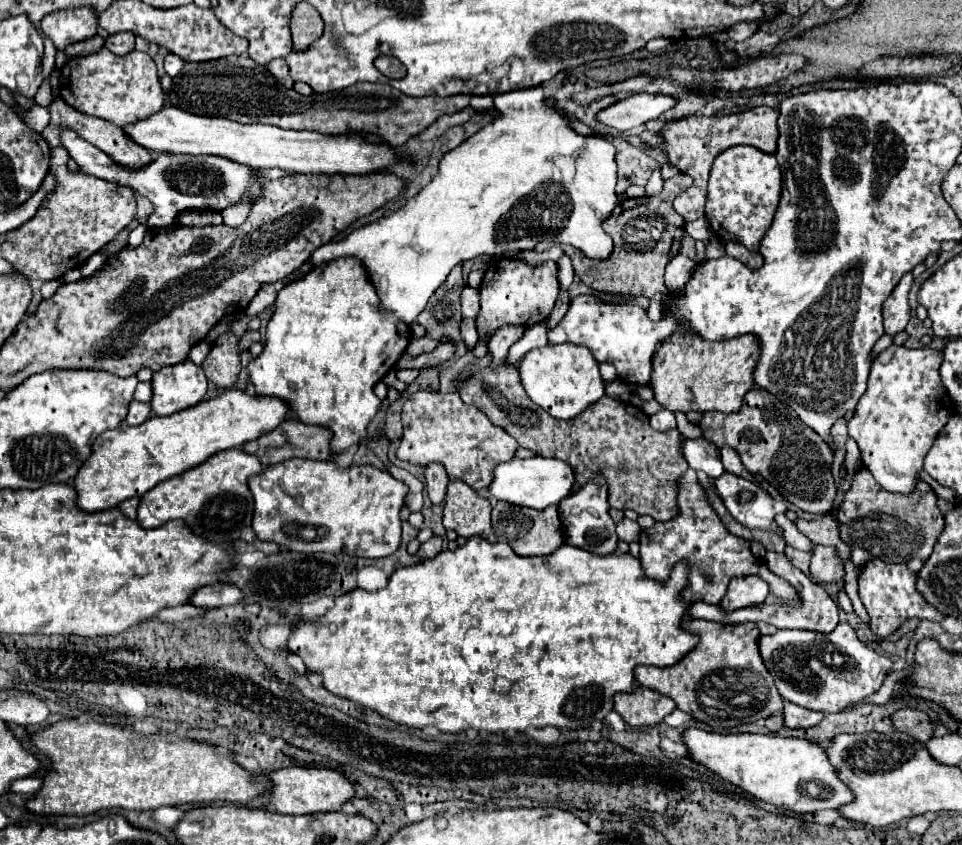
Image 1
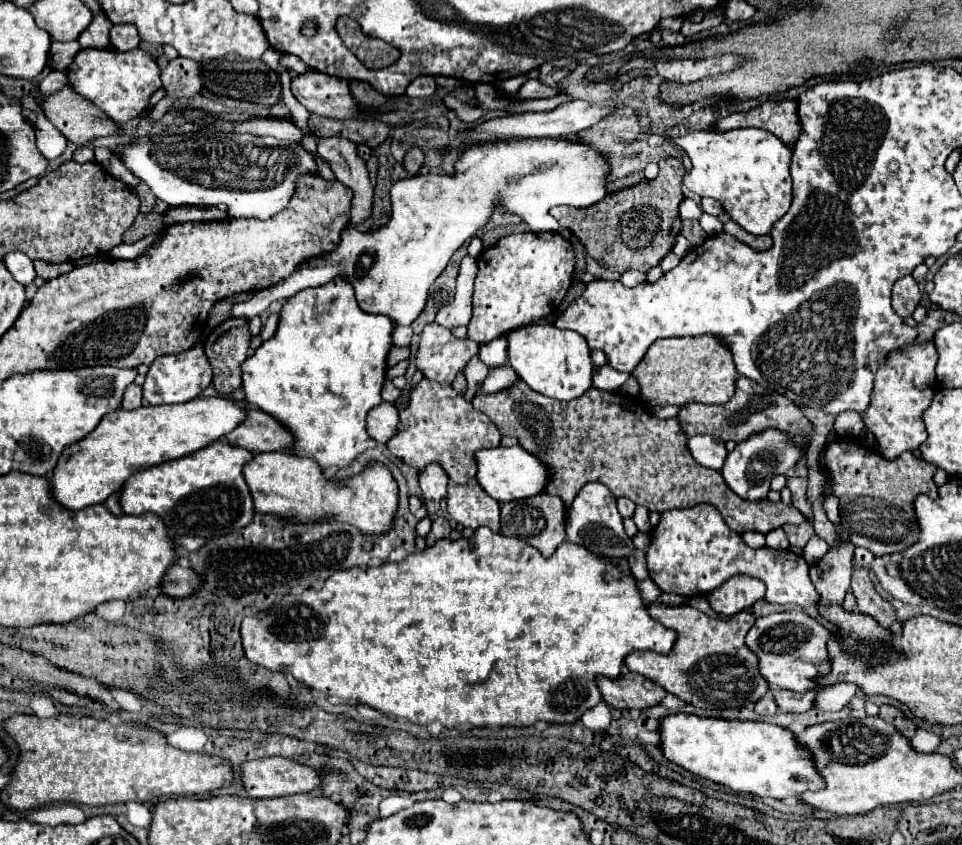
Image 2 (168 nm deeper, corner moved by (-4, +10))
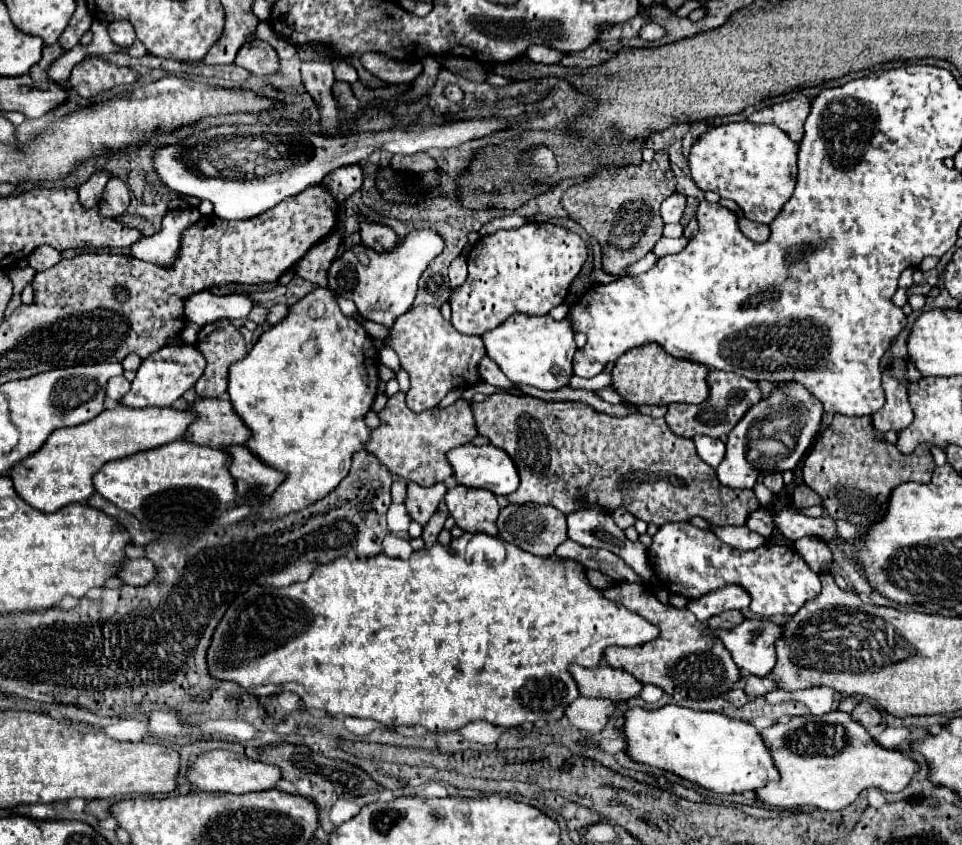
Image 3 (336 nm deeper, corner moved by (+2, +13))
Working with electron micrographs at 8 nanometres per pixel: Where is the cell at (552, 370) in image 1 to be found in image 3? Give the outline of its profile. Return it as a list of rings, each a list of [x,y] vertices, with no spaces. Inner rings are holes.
[[[513,315],[503,325],[485,333],[481,339],[487,355],[513,383],[531,385],[541,391],[557,391],[567,387],[569,379],[573,377],[573,355],[577,345],[567,317],[563,321],[555,321],[549,315]]]

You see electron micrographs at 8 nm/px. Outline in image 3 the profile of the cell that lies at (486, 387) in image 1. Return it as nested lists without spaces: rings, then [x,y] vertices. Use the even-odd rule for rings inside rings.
[[[489,395],[483,403],[473,403],[477,431],[495,447],[507,451],[519,469],[521,487],[509,495],[509,503],[545,503],[569,515],[585,503],[595,503],[613,511],[623,505],[633,517],[647,523],[663,525],[667,521],[689,521],[703,517],[713,525],[745,525],[745,519],[761,507],[753,489],[723,487],[715,469],[703,463],[691,439],[671,433],[665,419],[653,419],[639,411],[627,417],[599,413],[585,403],[575,401],[543,401],[529,395]]]

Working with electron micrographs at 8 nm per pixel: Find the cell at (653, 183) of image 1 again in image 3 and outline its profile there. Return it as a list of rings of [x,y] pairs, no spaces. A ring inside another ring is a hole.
[[[749,121],[711,127],[691,147],[691,179],[701,191],[715,191],[733,199],[743,215],[755,223],[769,225],[795,189],[797,143],[775,125],[755,125]]]

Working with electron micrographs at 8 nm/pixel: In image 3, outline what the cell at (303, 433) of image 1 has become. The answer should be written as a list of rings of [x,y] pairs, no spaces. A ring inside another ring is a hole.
[[[197,399],[189,409],[197,411],[199,417],[185,433],[187,441],[209,447],[231,447],[245,445],[253,435],[227,399]]]

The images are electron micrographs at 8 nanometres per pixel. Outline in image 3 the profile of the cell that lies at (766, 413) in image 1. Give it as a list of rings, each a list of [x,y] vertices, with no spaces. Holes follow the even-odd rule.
[[[711,371],[709,373],[709,399],[701,405],[685,405],[685,403],[673,403],[669,405],[669,411],[665,415],[665,423],[675,435],[683,437],[695,437],[695,435],[709,435],[709,437],[721,437],[727,435],[735,423],[739,423],[749,411],[753,403],[759,403],[763,399],[759,385],[741,377],[741,375],[729,375],[725,371]]]

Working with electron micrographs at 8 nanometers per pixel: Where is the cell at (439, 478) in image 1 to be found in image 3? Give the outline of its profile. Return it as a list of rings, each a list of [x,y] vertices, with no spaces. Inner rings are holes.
[[[407,483],[405,507],[411,519],[425,525],[431,519],[431,515],[437,511],[437,505],[443,499],[445,491],[447,491],[445,483],[435,483],[433,487],[421,487],[417,483]]]

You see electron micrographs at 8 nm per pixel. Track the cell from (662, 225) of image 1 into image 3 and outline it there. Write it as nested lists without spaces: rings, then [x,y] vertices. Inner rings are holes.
[[[657,151],[651,163],[631,165],[619,171],[603,171],[593,179],[585,179],[583,183],[569,187],[561,197],[561,207],[567,211],[569,219],[579,223],[593,239],[599,241],[603,251],[603,269],[611,275],[621,275],[625,267],[645,257],[661,239],[665,223],[661,219],[659,207],[669,195],[675,193],[675,185],[677,185],[677,179],[669,167],[669,153]]]

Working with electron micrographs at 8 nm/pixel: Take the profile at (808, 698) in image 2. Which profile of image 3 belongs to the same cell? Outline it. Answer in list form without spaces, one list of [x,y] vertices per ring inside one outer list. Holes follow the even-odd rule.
[[[747,675],[747,677],[743,677],[743,683],[745,683],[745,693],[749,697],[753,697],[753,699],[755,697],[763,697],[765,693],[779,689],[777,683],[771,677],[753,677],[753,675]]]

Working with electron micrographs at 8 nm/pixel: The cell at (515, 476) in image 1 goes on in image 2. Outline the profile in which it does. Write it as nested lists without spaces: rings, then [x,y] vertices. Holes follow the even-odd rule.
[[[521,446],[513,448],[489,448],[489,450],[477,450],[475,452],[475,464],[477,464],[477,482],[491,498],[497,502],[509,502],[509,500],[521,500],[535,496],[543,492],[543,484],[547,484],[547,466],[543,466],[535,456],[525,454]]]

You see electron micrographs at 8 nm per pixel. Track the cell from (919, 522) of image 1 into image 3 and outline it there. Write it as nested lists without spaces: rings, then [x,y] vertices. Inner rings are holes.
[[[833,415],[833,421],[829,427],[825,427],[817,439],[815,445],[811,447],[809,455],[803,461],[803,479],[805,483],[823,499],[823,505],[827,507],[829,515],[839,521],[843,515],[849,523],[853,523],[857,529],[867,531],[873,523],[881,521],[885,517],[887,505],[889,505],[889,495],[893,493],[895,487],[901,483],[929,483],[935,463],[931,457],[931,447],[929,445],[919,445],[911,455],[903,455],[897,451],[895,445],[881,443],[879,433],[871,425],[871,417],[845,417],[845,415]]]

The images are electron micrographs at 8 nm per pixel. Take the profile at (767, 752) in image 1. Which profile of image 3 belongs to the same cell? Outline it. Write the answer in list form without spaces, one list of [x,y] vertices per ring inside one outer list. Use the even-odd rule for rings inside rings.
[[[665,705],[661,709],[629,709],[623,725],[627,737],[627,753],[639,761],[671,771],[715,793],[757,791],[769,781],[777,781],[777,767],[769,755],[769,747],[761,739],[761,731],[723,713],[707,713]]]

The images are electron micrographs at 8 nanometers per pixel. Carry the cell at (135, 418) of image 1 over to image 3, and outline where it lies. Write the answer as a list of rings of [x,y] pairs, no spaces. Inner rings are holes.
[[[121,375],[121,377],[113,377],[113,379],[109,379],[109,383],[107,383],[107,397],[111,397],[111,399],[115,399],[117,403],[127,395],[127,391],[129,391],[129,387],[131,387],[131,383]]]

